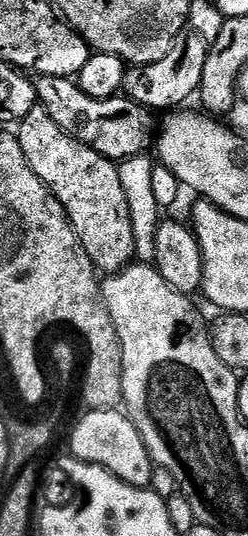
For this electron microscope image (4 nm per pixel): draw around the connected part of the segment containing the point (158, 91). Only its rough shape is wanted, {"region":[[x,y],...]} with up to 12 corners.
{"region":[[191,30],[170,54],[125,71],[123,95],[179,109],[200,91],[209,47]]}

